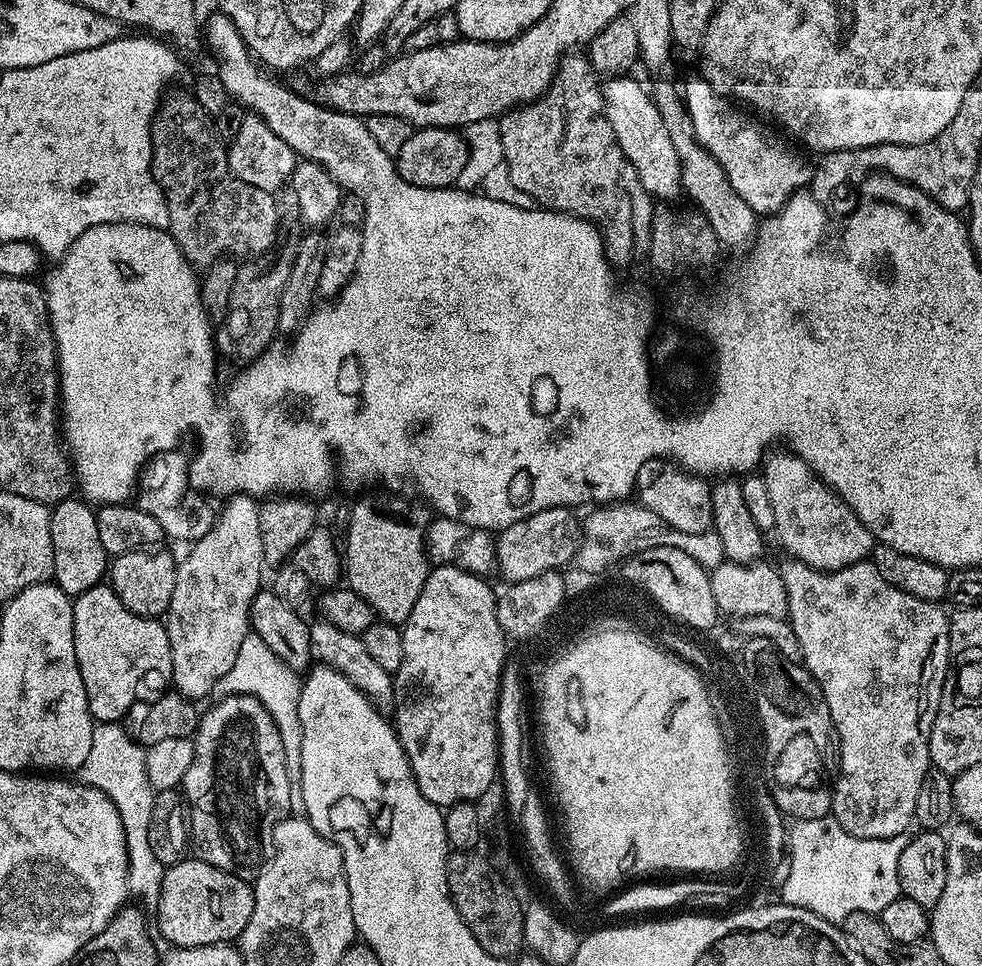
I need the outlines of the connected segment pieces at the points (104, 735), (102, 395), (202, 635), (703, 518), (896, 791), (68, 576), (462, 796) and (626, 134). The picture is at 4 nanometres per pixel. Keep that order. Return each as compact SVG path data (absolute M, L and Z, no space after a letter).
M97 723L92 730L90 755L78 769L79 783L88 784L91 788L102 790L114 802L118 818L122 818L122 830L126 834L128 851L128 895L135 898L147 909L155 909L162 894L162 878L165 864L154 858L150 850L150 810L154 810L156 792L150 786L146 776L145 749L130 738L123 723Z
M99 224L90 230L86 230L79 236L70 246L70 250L64 255L63 260L55 265L56 268L48 276L48 284L46 283L46 295L48 297L48 320L52 324L52 337L56 340L56 363L60 370L60 418L62 421L62 440L66 445L66 451L71 459L72 467L76 473L76 483L79 491L84 491L83 495L89 501L99 502L100 504L119 504L128 502L133 499L134 493L137 491L137 481L141 477L142 469L152 457L158 455L158 446L168 440L170 430L176 429L178 426L194 425L207 419L206 414L208 408L212 408L216 404L216 396L212 392L208 392L208 384L212 384L216 380L216 360L218 361L218 353L216 351L216 341L214 339L214 325L208 319L208 311L204 309L204 303L200 297L201 281L198 279L198 272L194 265L184 257L180 247L174 242L172 233L162 228L151 228L145 224Z
M237 494L227 497L223 508L215 517L215 524L206 535L187 550L188 557L176 565L174 594L170 594L170 606L166 613L166 627L170 638L170 673L175 691L193 702L215 689L216 683L234 666L238 649L250 634L248 615L252 599L261 591L260 571L266 568L262 554L262 530L260 529L260 504L253 497Z
M662 459L646 461L642 470L638 470L634 492L639 503L658 514L666 526L682 534L702 534L712 528L712 491L709 481L685 472L675 463Z
M788 558L784 565L779 565L780 578L786 588L786 602L788 603L787 621L791 624L794 635L798 638L801 647L800 660L812 675L816 685L822 690L826 706L830 710L830 718L834 729L835 739L838 741L838 756L840 752L840 773L835 773L832 785L832 810L831 815L851 836L863 840L888 840L891 836L905 835L909 830L908 823L913 823L916 811L914 802L918 802L918 790L922 787L922 778L926 778L930 761L928 758L928 743L930 730L938 710L940 695L944 689L944 679L948 676L950 657L950 638L948 626L949 613L940 609L939 603L922 598L914 598L914 594L906 594L898 590L898 586L890 586L882 574L878 574L876 565L863 560L857 564L846 566L842 570L833 572L819 572L816 568L806 566L802 562Z
M69 498L51 509L50 538L54 546L54 584L68 598L81 596L86 590L101 583L110 568L108 551L98 539L98 522L91 503Z
M455 564L433 567L422 586L418 602L414 602L414 610L410 610L402 625L402 662L406 662L406 670L402 671L424 672L424 678L412 678L416 684L420 680L420 690L418 686L414 688L416 696L412 696L404 708L414 706L414 712L404 710L402 716L394 716L394 727L408 755L418 790L442 810L452 804L479 801L479 796L498 780L496 700L506 659L506 637L498 626L497 593L492 592L488 582Z
M631 75L614 76L605 79L602 84L604 113L614 130L614 138L624 155L627 167L636 171L640 184L660 202L672 202L676 195L681 195L680 159L678 150L670 138L670 130L658 110L654 96L651 96Z

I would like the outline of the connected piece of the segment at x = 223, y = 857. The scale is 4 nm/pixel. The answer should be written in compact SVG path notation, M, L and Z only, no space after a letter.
M246 694L220 696L217 701L217 704L209 712L205 711L201 715L200 725L197 726L195 737L192 740L192 745L194 746L194 762L190 762L190 770L186 770L186 778L182 785L184 798L187 807L190 809L190 844L193 849L196 847L195 855L199 859L210 862L210 866L218 866L218 870L226 870L238 878L252 882L264 871L265 864L272 859L274 851L272 835L276 829L276 823L289 815L288 807L292 804L292 796L294 800L294 780L293 777L292 780L288 777L290 775L290 769L287 766L287 758L283 754L282 740L278 734L278 726L274 722L274 718L270 718L266 706L262 706L262 702L258 702L258 698L247 696Z

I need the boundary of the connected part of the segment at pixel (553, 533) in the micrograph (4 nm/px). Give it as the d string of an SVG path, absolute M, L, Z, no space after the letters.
M547 508L533 516L514 522L509 528L499 529L496 541L496 568L505 576L505 581L515 582L526 578L538 578L538 574L546 574L563 569L563 564L571 565L580 548L581 521L576 520L577 513L570 508Z

